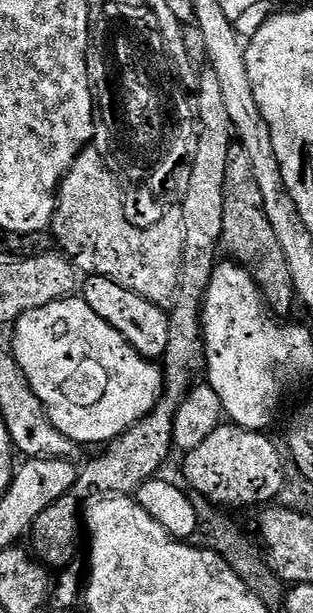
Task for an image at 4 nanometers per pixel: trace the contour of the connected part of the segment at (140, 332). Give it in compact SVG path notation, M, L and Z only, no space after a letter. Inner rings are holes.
M87 276L81 284L81 299L97 314L97 318L105 318L137 354L152 362L162 361L165 350L169 346L169 322L171 321L168 309L162 304L154 304L141 294L133 294L133 290L125 290L125 286L117 286L104 276Z

